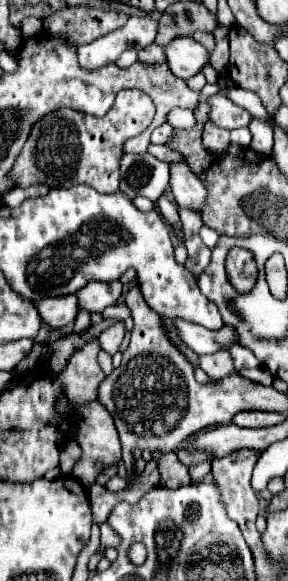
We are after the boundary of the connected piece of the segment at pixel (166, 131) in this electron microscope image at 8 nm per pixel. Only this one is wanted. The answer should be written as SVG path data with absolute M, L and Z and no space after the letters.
M165 123L151 133L151 143L169 143L171 135L173 135L173 127L169 123Z

